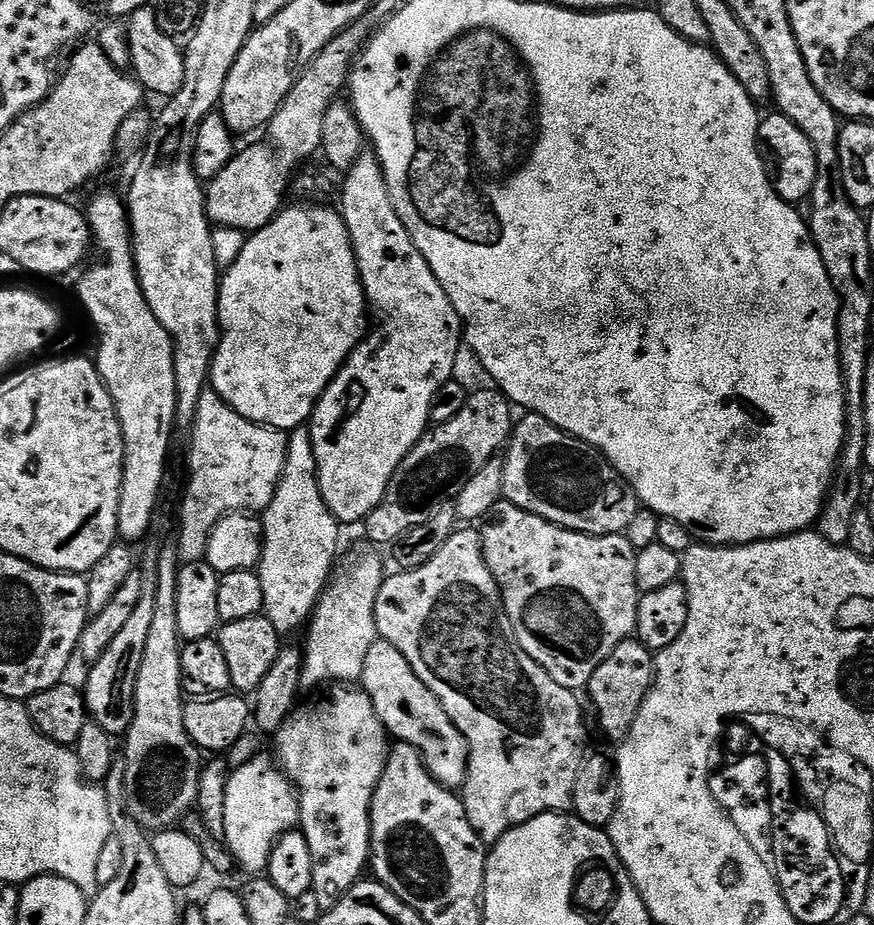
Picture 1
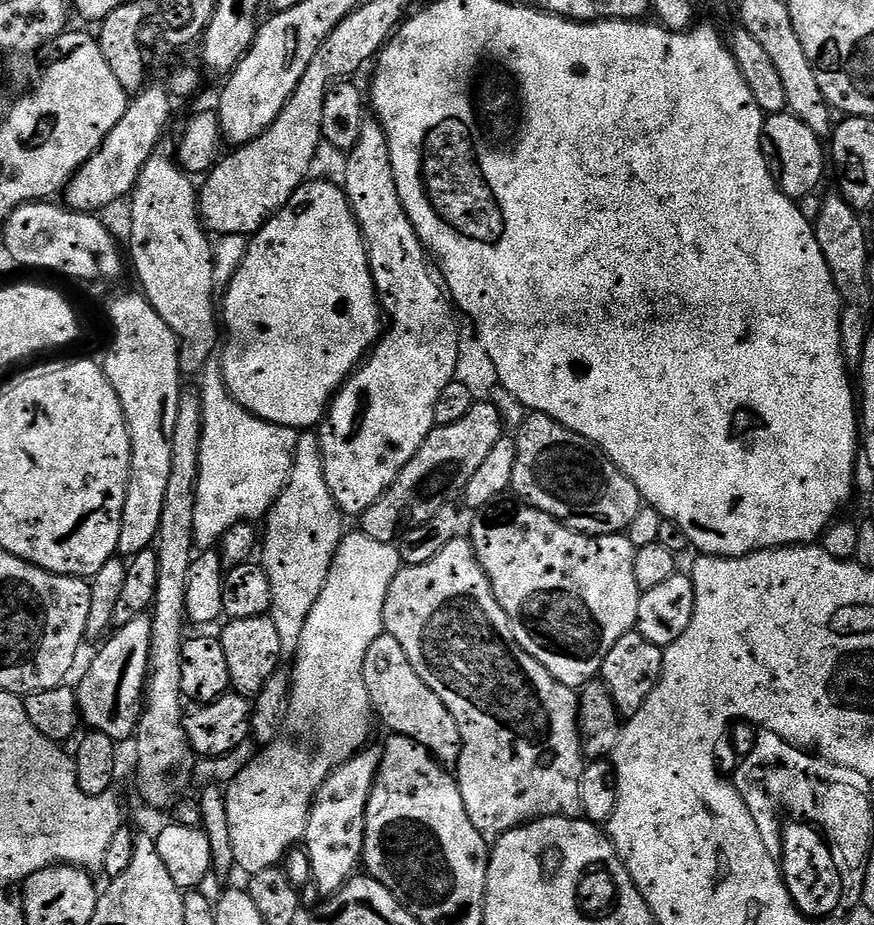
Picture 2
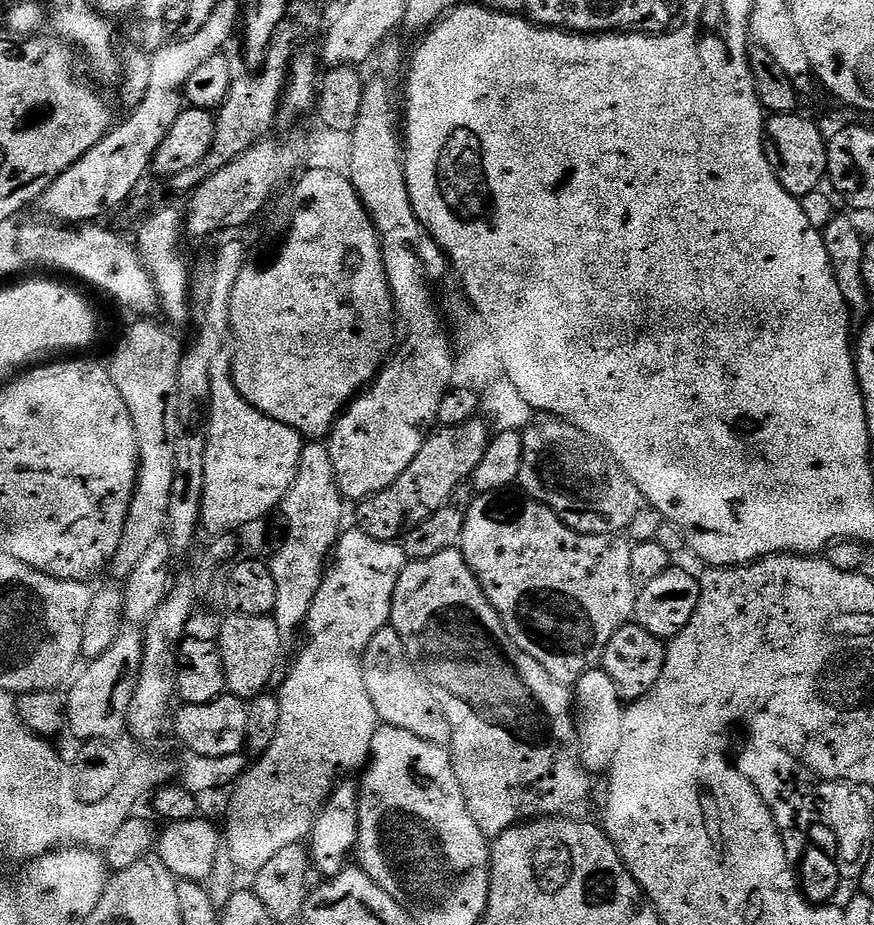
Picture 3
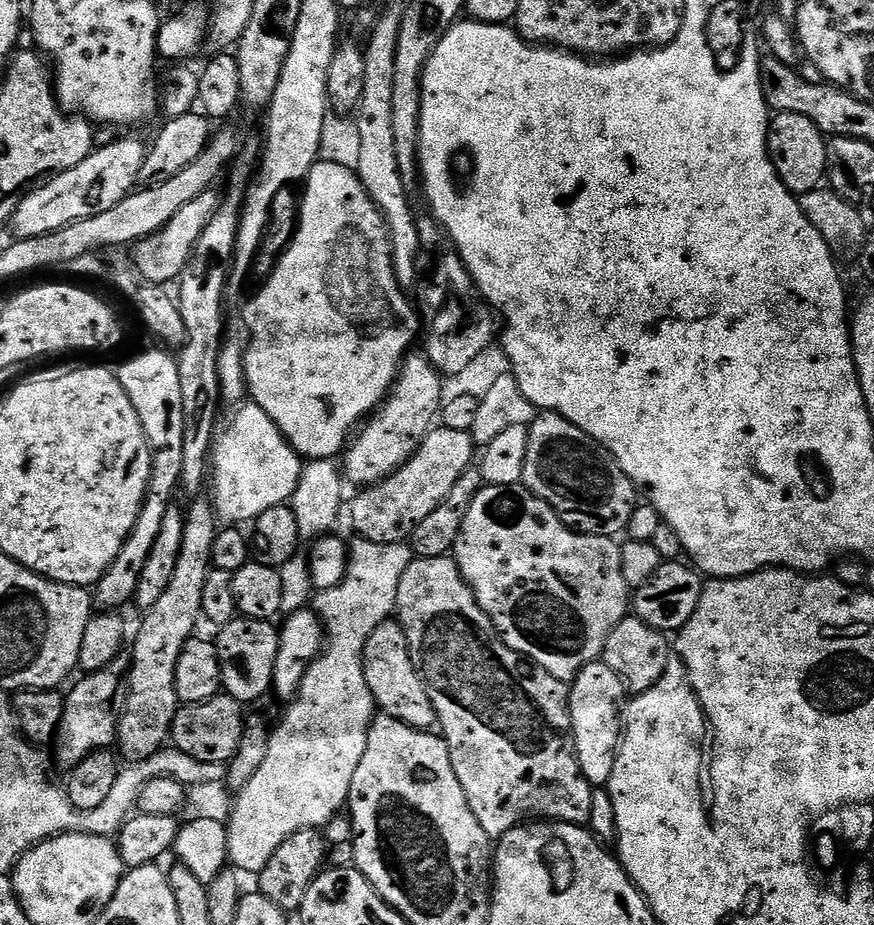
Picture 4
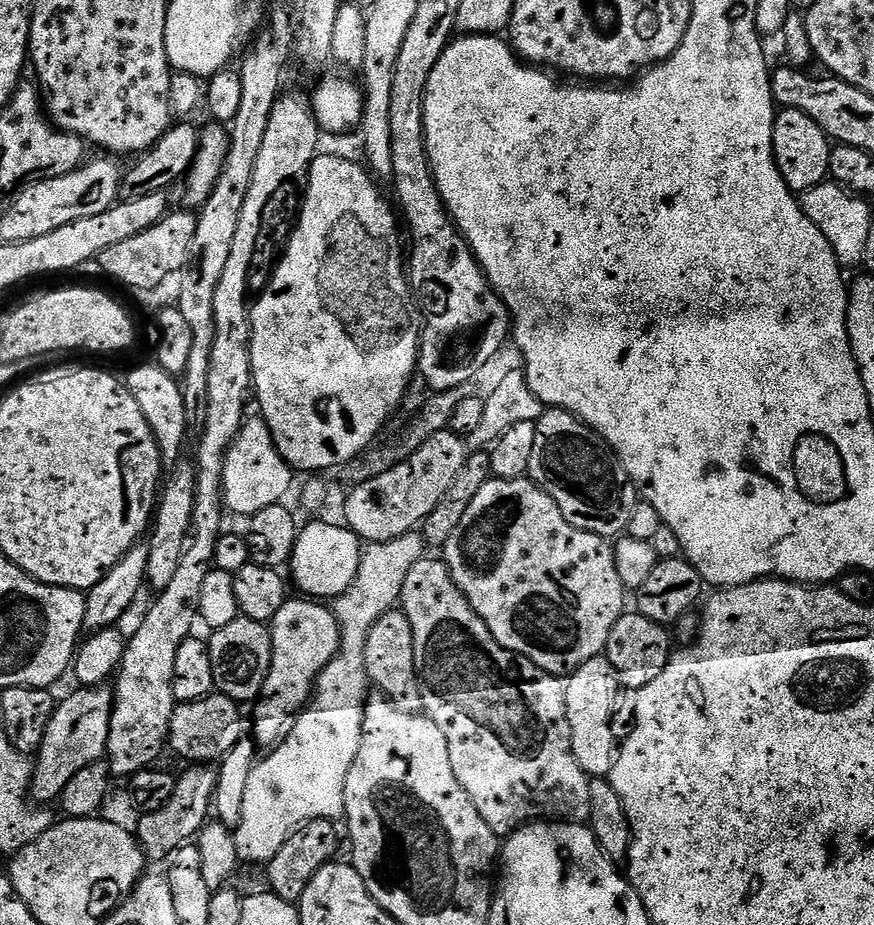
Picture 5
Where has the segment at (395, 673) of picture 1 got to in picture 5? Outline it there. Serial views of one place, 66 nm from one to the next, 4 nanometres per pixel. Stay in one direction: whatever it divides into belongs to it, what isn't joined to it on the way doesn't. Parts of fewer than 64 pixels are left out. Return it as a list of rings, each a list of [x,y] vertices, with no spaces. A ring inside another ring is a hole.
[[[393,610],[382,614],[366,638],[366,670],[369,681],[387,696],[394,706],[407,712],[420,712],[424,699],[420,693],[420,679],[416,677],[414,666],[414,630],[402,610]]]

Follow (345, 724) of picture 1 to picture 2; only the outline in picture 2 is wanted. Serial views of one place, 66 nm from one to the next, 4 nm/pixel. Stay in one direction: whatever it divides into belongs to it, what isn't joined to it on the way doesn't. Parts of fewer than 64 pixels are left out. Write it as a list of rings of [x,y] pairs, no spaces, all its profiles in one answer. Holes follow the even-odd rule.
[[[365,747],[345,764],[339,764],[324,779],[312,802],[302,844],[310,858],[311,883],[316,884],[324,898],[335,896],[362,864],[366,806],[372,793],[372,783],[376,781],[376,772],[380,769],[382,755],[379,747],[372,747]]]

